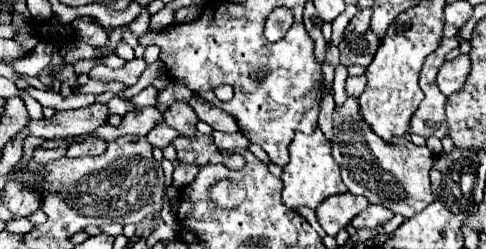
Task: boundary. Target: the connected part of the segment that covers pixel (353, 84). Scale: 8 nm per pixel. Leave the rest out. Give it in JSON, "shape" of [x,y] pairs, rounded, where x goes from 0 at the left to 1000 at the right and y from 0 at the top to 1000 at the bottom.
{"shape":[[[749,305],[716,313],[716,321],[712,321],[712,378],[737,394],[737,386],[749,369],[749,337],[753,337],[753,313],[749,313]]]}

